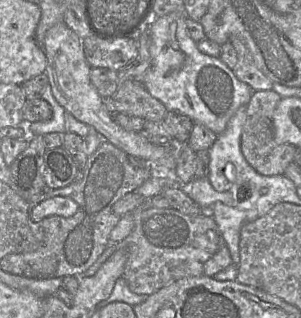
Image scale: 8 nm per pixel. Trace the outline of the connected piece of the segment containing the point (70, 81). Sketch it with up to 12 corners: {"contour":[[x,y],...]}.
{"contour":[[65,22],[43,40],[56,101],[104,140],[147,162],[167,148],[118,125]]}

